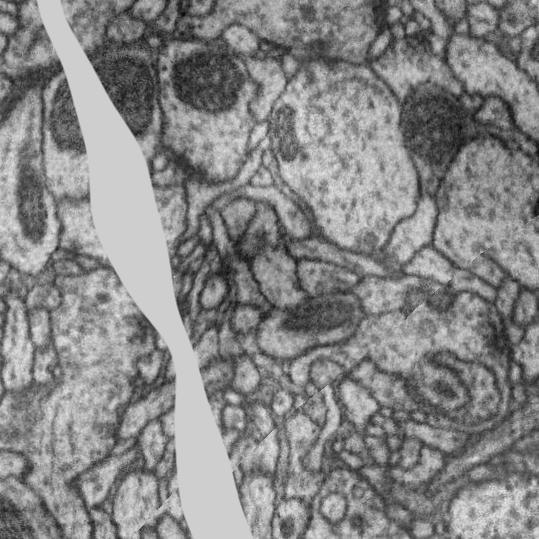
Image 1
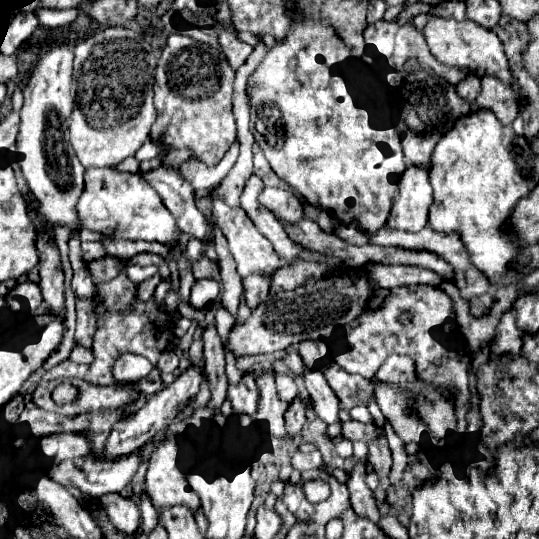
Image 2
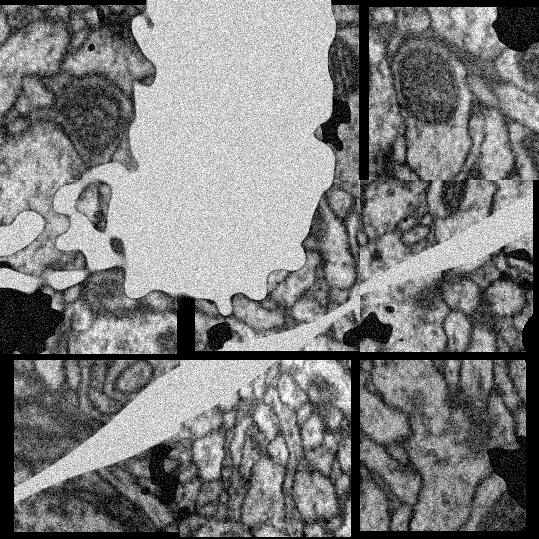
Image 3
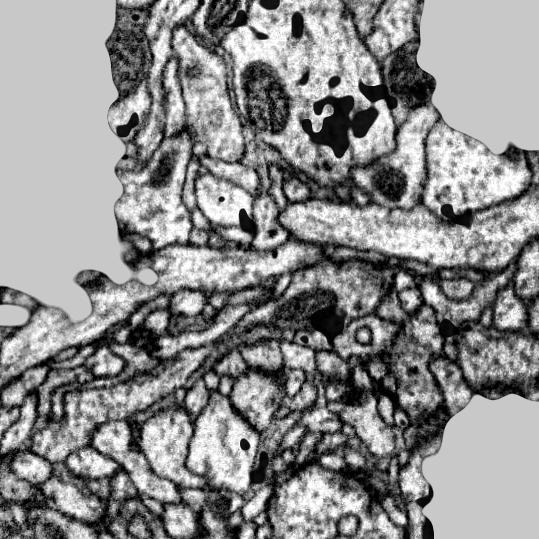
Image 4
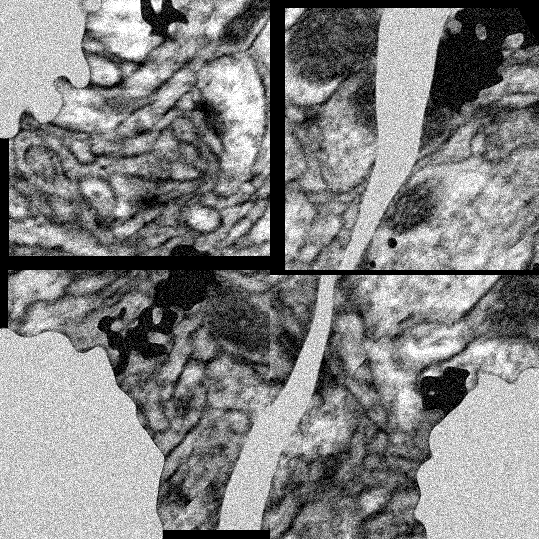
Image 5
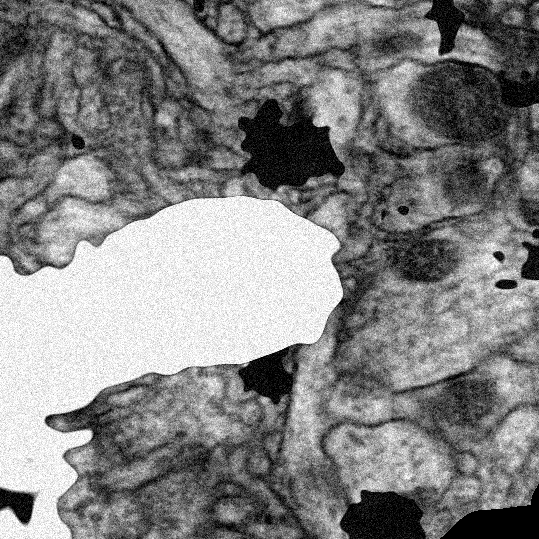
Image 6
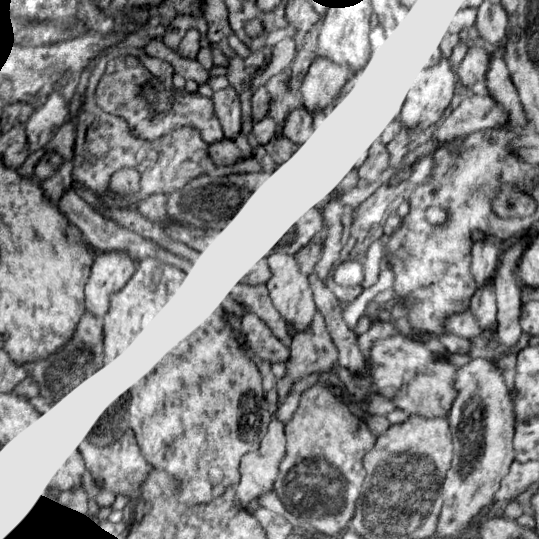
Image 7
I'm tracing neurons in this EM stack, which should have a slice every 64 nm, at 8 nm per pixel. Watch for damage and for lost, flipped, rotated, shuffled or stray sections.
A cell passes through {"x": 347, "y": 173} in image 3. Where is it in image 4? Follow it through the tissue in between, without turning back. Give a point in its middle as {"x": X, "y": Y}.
{"x": 203, "y": 75}

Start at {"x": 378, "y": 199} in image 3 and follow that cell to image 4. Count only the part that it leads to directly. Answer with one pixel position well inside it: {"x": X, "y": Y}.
{"x": 149, "y": 202}

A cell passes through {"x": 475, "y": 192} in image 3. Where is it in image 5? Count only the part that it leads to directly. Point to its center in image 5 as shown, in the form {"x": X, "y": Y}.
{"x": 237, "y": 23}

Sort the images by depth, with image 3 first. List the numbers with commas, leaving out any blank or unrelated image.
3, 1, 7, 2, 5, 6, 4

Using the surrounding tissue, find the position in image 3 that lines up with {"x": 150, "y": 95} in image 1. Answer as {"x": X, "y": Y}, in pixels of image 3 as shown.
{"x": 397, "y": 81}

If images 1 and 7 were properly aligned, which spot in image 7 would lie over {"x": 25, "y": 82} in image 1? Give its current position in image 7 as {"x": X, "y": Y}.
{"x": 458, "y": 527}

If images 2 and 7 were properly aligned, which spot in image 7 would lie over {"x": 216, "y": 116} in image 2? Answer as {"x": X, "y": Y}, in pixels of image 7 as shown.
{"x": 301, "y": 442}

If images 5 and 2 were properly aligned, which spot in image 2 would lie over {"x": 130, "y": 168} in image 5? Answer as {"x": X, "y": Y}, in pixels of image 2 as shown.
{"x": 118, "y": 328}

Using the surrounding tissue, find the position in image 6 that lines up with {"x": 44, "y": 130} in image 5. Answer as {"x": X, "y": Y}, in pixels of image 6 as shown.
{"x": 155, "y": 52}

